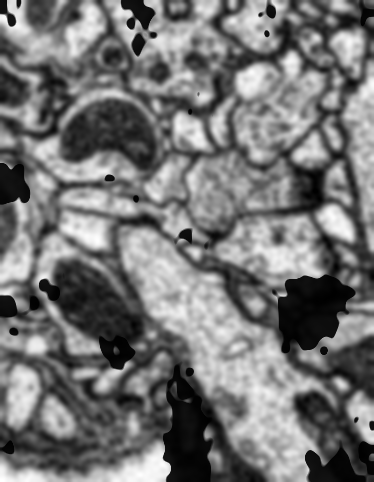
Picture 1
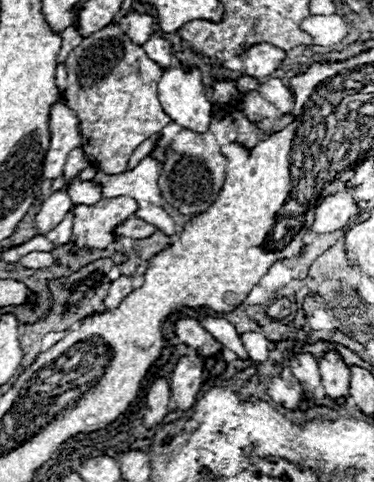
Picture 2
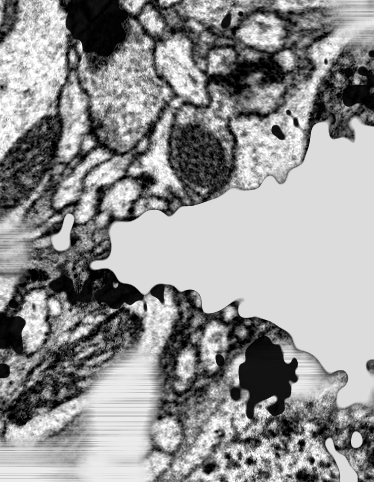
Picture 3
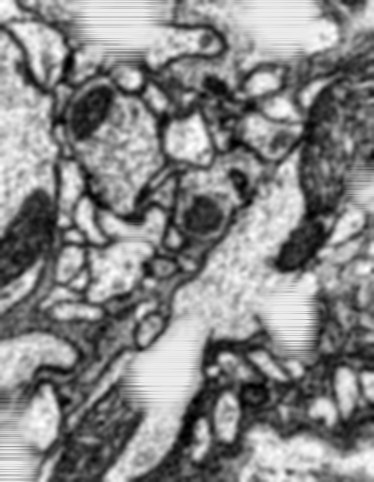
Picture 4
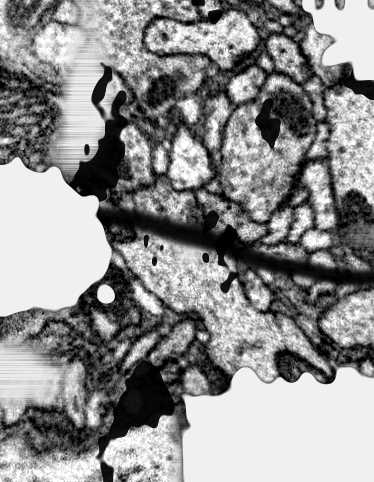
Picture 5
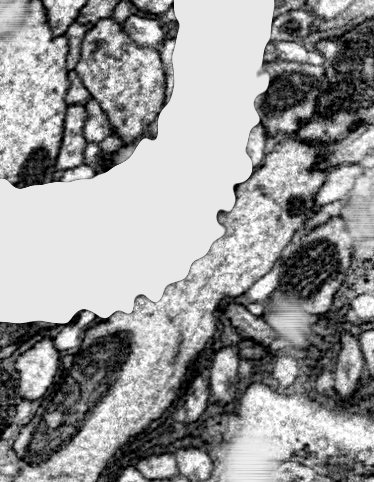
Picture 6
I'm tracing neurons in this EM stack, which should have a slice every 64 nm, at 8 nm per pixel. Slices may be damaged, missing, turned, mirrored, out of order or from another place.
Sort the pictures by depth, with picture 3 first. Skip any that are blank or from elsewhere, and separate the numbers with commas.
3, 2, 4, 5, 6, 1

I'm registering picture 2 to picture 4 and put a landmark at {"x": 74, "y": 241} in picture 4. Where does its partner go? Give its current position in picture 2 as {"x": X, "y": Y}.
{"x": 59, "y": 196}

